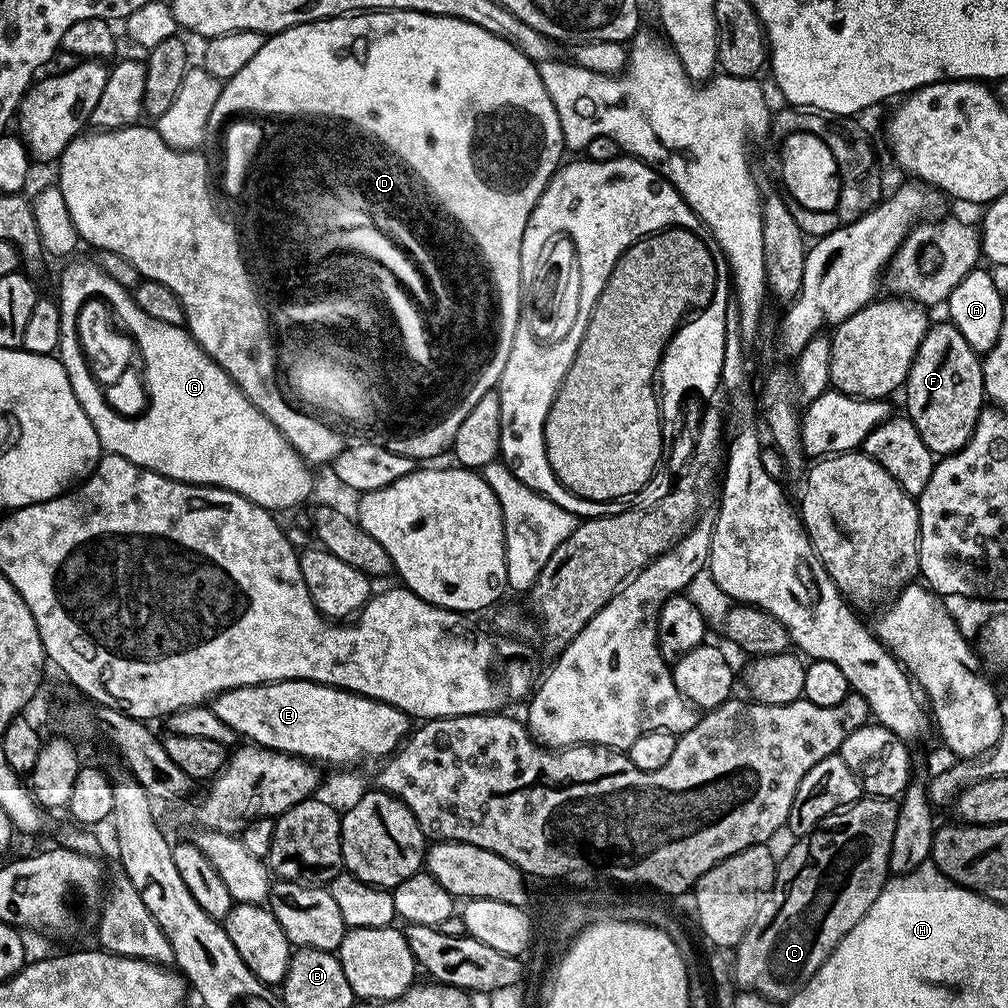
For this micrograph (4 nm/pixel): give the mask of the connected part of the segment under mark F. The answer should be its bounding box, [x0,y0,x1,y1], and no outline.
[902,322,986,458]

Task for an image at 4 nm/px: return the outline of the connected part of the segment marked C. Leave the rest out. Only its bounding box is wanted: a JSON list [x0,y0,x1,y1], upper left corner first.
[730,798,898,1002]

